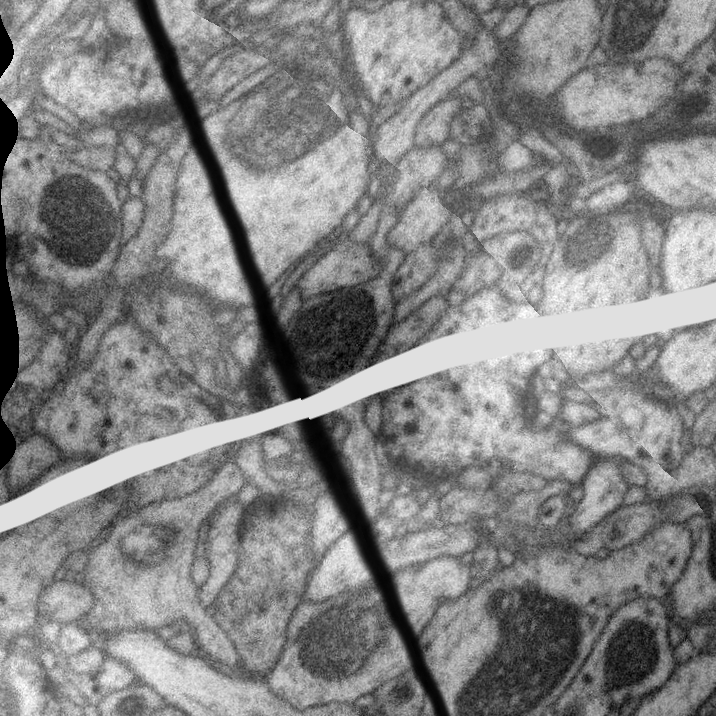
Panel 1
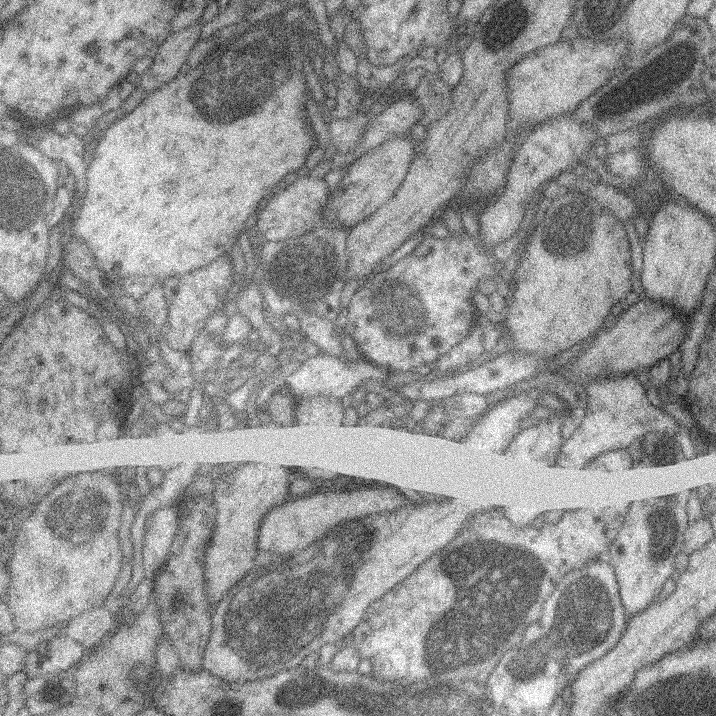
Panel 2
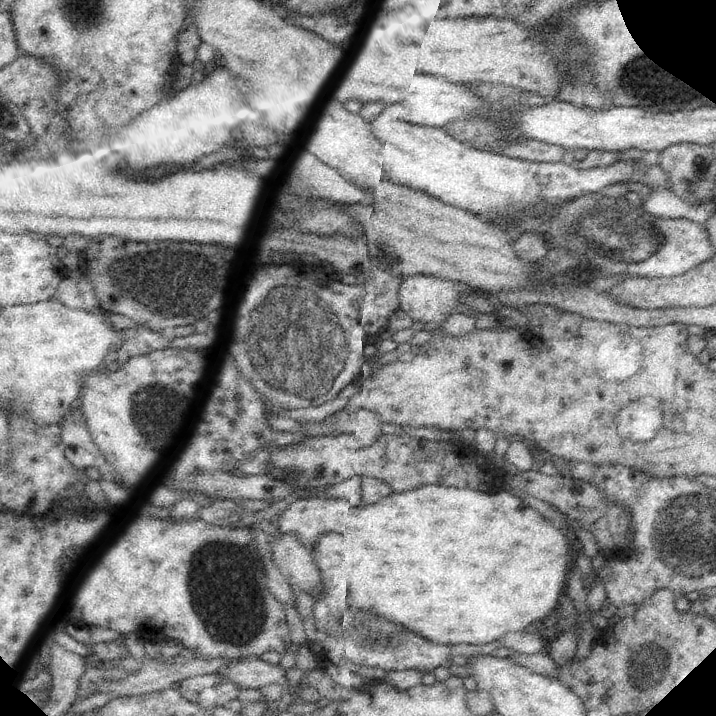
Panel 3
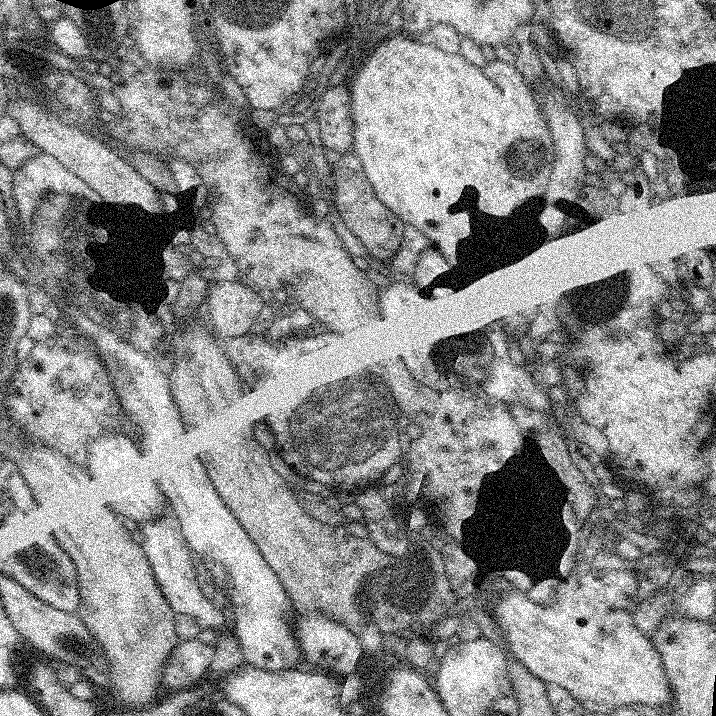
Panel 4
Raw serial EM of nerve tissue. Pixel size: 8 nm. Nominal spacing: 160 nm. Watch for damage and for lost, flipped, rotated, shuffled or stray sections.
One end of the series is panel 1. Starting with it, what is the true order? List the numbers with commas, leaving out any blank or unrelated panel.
1, 2, 4, 3

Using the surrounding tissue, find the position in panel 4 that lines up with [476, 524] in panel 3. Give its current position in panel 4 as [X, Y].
[378, 134]

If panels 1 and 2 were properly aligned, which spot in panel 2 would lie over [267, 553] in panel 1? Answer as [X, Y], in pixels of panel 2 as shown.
[194, 526]

